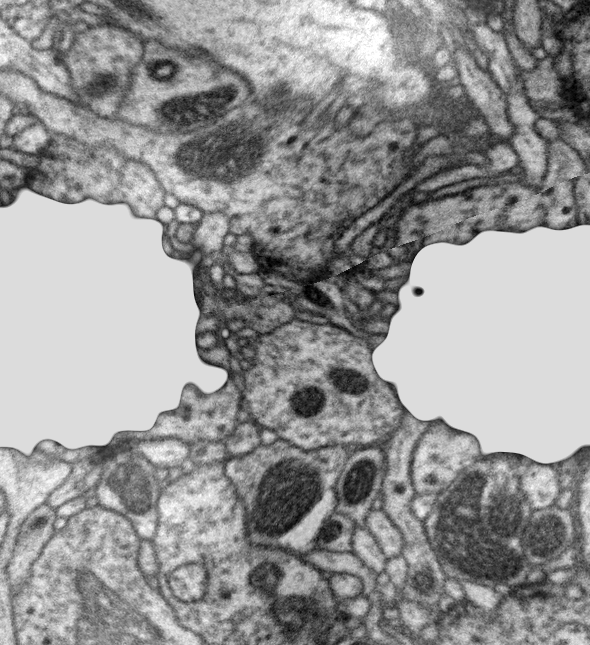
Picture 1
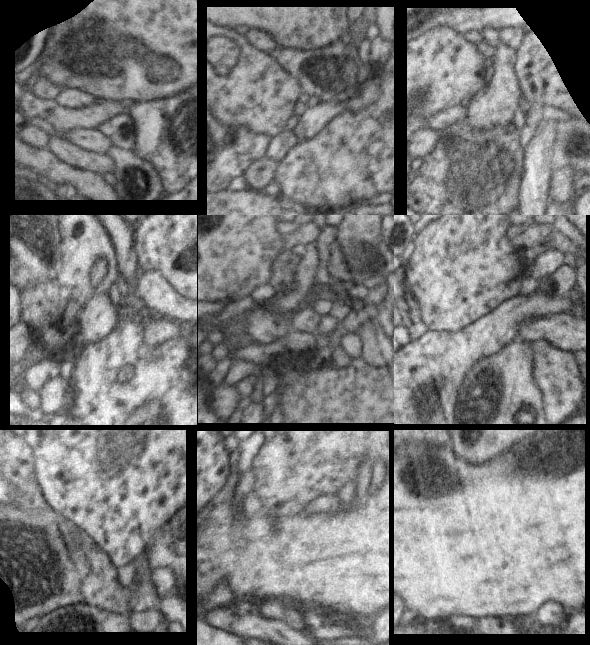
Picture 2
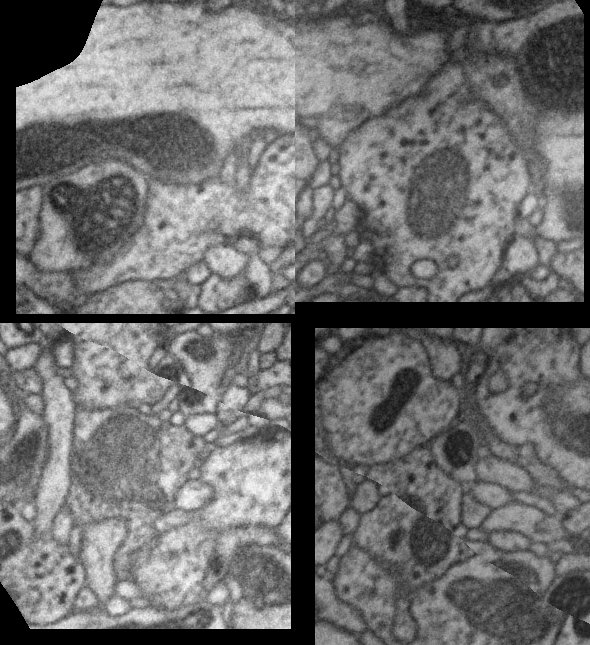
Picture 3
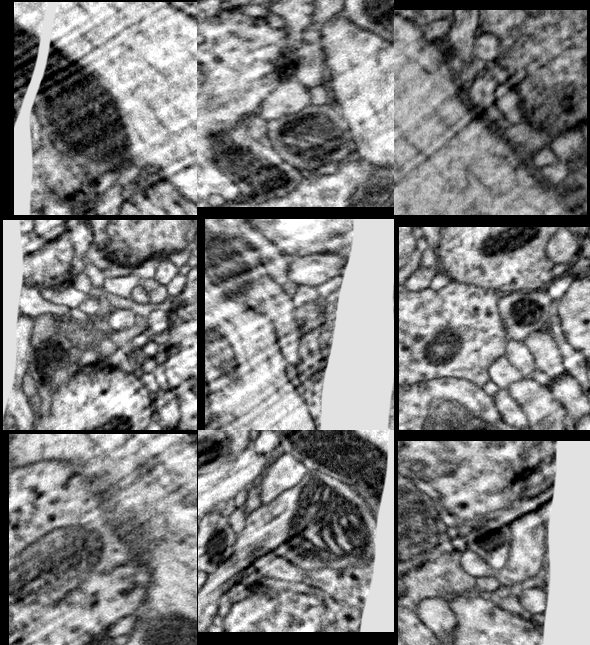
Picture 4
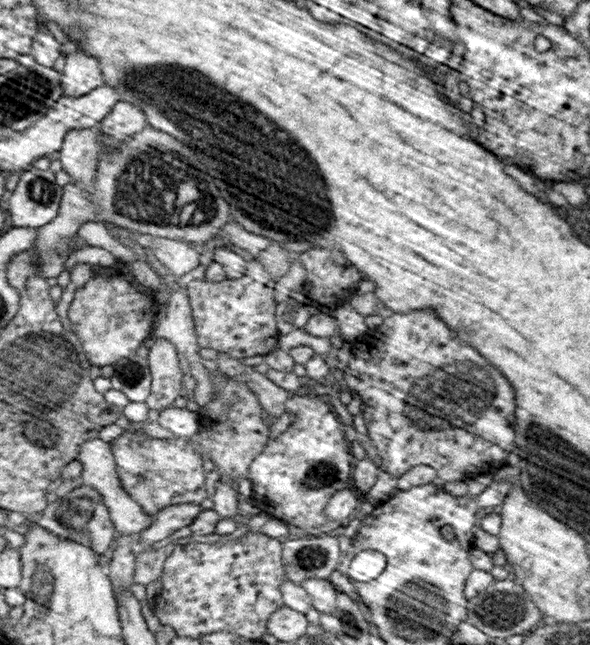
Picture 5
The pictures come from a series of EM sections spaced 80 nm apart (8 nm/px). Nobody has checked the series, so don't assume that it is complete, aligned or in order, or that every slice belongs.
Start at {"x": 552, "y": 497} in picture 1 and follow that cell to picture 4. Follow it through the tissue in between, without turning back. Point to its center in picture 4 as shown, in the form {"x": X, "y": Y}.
{"x": 292, "y": 96}

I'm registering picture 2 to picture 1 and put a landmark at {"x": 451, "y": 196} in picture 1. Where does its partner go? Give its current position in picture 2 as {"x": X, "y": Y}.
{"x": 179, "y": 510}

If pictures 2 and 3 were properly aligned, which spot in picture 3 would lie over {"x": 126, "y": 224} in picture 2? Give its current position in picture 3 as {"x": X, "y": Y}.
{"x": 469, "y": 418}

